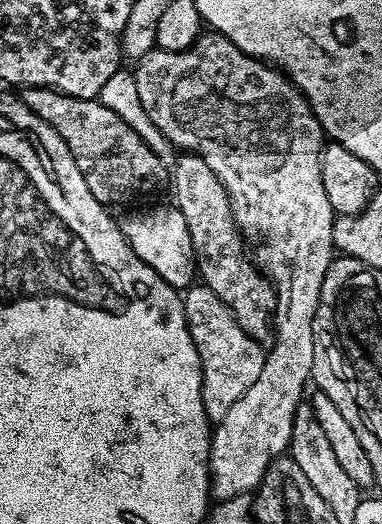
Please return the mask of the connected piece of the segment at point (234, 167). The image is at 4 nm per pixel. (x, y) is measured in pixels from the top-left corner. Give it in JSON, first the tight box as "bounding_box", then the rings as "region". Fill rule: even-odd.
{"bounding_box":[132,33,336,501],"region":[[[206,33],[201,37],[195,39],[192,46],[183,51],[160,51],[153,50],[149,51],[146,55],[142,56],[141,59],[137,60],[136,66],[138,68],[133,68],[132,74],[134,80],[136,81],[136,89],[140,89],[140,102],[144,104],[144,113],[148,113],[148,117],[152,117],[152,125],[156,125],[156,129],[160,129],[160,133],[164,133],[164,137],[168,142],[174,144],[175,148],[182,153],[193,153],[200,156],[204,162],[208,165],[208,169],[212,169],[212,173],[216,175],[219,181],[224,185],[224,189],[228,193],[230,198],[230,208],[234,214],[234,223],[238,227],[238,230],[245,242],[248,244],[249,250],[252,252],[253,262],[256,264],[259,271],[266,276],[274,285],[274,292],[278,295],[278,300],[276,301],[276,313],[274,314],[274,342],[269,350],[266,351],[266,360],[264,365],[260,369],[260,377],[256,377],[256,381],[252,381],[252,385],[248,385],[248,393],[244,393],[244,397],[240,397],[240,401],[236,401],[236,405],[232,405],[232,409],[228,409],[228,413],[224,413],[224,417],[216,424],[213,428],[212,434],[210,436],[210,461],[208,464],[208,491],[211,496],[215,495],[215,500],[221,501],[223,499],[234,499],[238,495],[245,495],[247,493],[253,492],[257,488],[258,484],[261,483],[262,477],[266,472],[268,465],[274,460],[275,457],[281,456],[283,452],[289,448],[290,438],[292,437],[292,421],[296,417],[296,409],[298,404],[303,402],[304,395],[302,395],[302,390],[305,389],[306,383],[311,382],[312,372],[314,370],[314,318],[316,317],[316,309],[318,308],[318,302],[320,301],[320,285],[324,285],[324,273],[328,273],[330,268],[330,262],[336,258],[336,248],[334,245],[334,221],[335,214],[332,209],[332,205],[328,205],[328,193],[324,193],[324,181],[320,181],[320,161],[322,160],[322,148],[324,146],[324,132],[322,126],[318,123],[318,118],[314,116],[314,110],[310,108],[310,103],[306,100],[306,96],[286,78],[285,74],[279,68],[263,61],[260,59],[253,59],[252,56],[246,55],[240,49],[236,49],[236,45],[232,45],[232,41],[228,41],[228,37],[217,33]]]}

